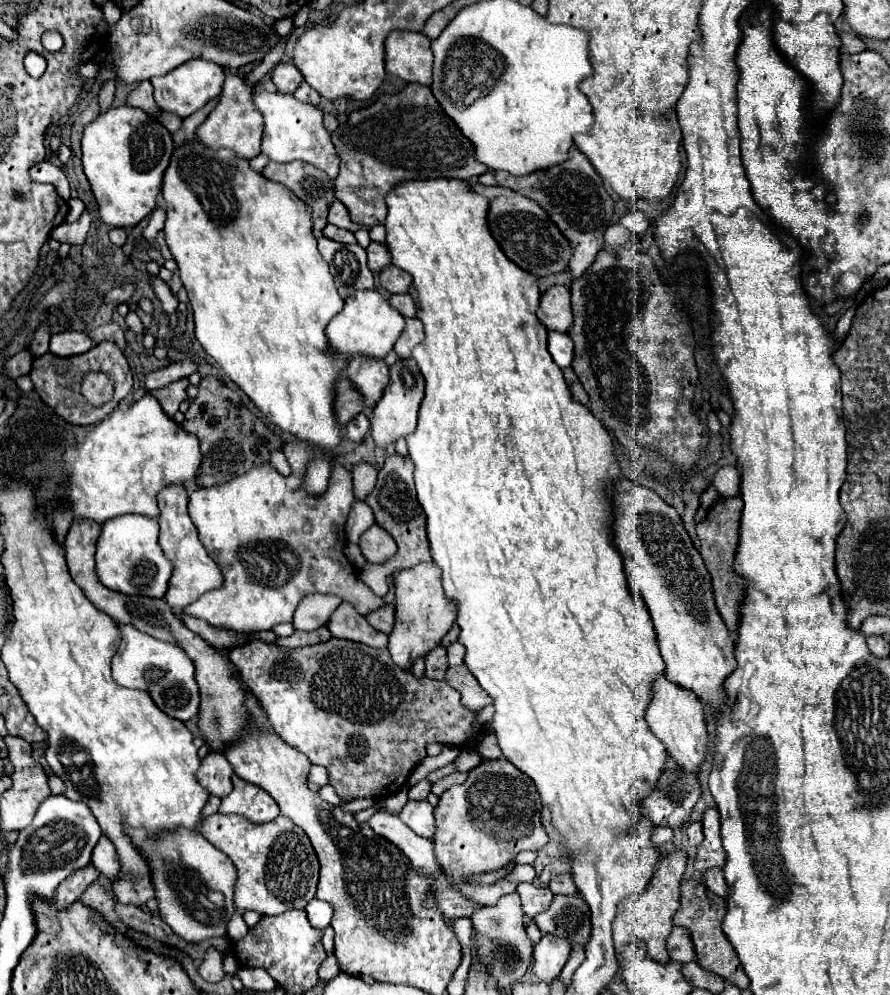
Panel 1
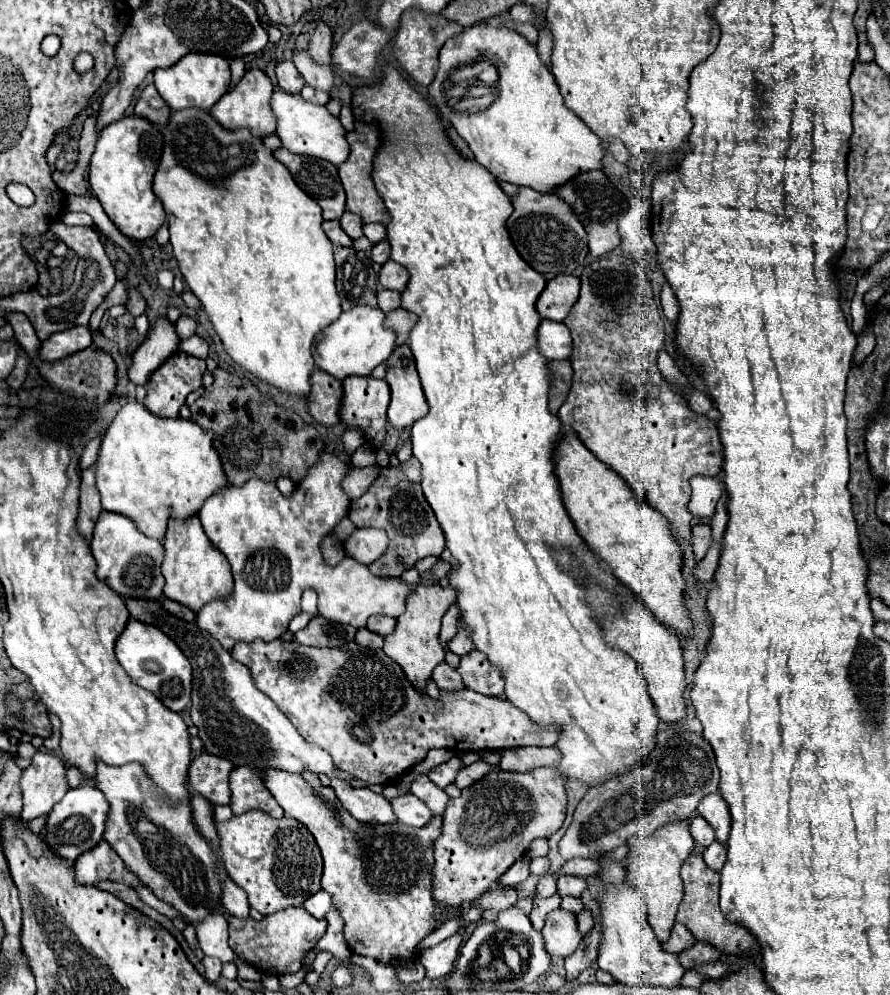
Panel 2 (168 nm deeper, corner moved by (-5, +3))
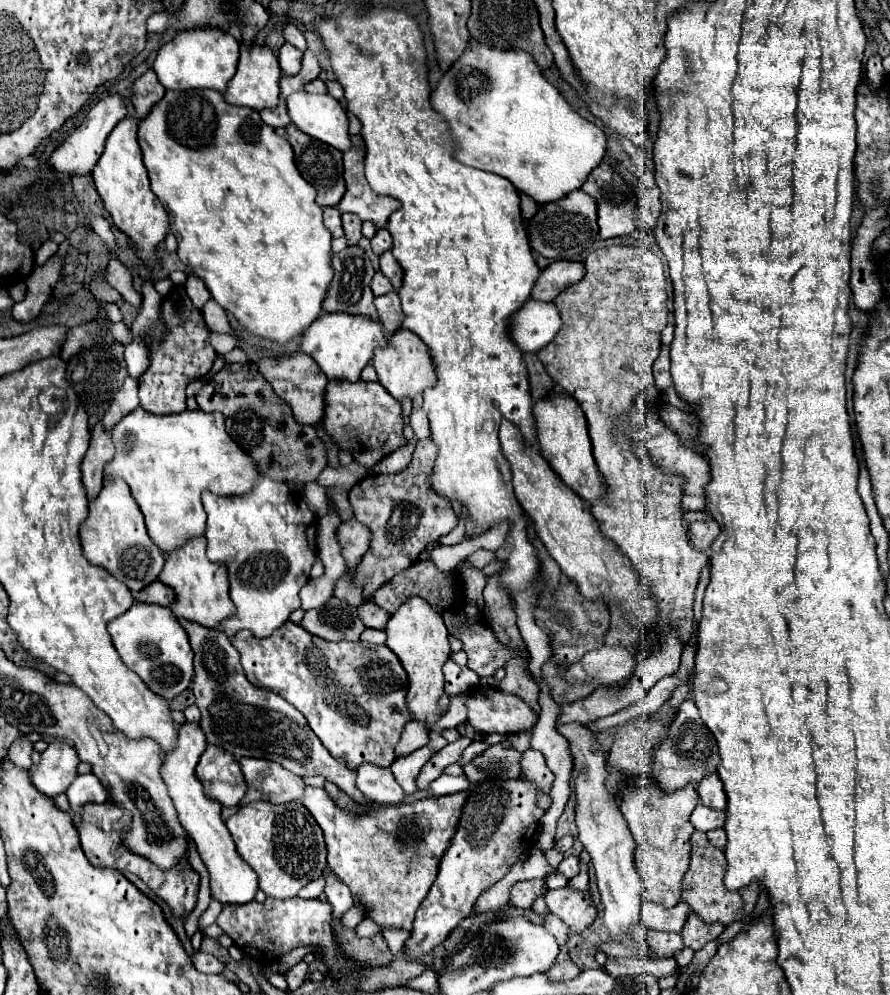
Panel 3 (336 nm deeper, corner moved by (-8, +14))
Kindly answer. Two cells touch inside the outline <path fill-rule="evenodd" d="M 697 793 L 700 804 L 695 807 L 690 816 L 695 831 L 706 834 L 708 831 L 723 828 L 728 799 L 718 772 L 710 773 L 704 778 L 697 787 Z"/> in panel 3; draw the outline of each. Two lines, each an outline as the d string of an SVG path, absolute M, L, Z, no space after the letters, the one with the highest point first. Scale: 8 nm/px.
M718 772L710 773L708 777L704 778L697 787L697 793L701 805L719 811L725 811L726 806L728 806L724 784L722 784Z
M701 803L695 807L692 816L690 816L690 822L692 822L695 831L701 831L704 834L723 828L725 821L725 811L711 809L708 806L701 805Z

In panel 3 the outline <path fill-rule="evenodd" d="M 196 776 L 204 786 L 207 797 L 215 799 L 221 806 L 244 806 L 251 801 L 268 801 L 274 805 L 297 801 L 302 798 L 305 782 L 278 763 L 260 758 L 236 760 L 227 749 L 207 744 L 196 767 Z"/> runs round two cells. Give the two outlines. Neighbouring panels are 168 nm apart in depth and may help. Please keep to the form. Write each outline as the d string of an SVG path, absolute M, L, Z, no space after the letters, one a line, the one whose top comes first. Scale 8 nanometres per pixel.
M207 744L206 750L202 752L198 761L196 776L204 786L207 797L215 799L221 806L239 806L247 791L239 760L236 760L232 753L228 753L227 749L222 749L219 745Z
M243 758L239 764L247 786L239 806L257 800L280 805L302 798L303 778L282 765L260 758Z

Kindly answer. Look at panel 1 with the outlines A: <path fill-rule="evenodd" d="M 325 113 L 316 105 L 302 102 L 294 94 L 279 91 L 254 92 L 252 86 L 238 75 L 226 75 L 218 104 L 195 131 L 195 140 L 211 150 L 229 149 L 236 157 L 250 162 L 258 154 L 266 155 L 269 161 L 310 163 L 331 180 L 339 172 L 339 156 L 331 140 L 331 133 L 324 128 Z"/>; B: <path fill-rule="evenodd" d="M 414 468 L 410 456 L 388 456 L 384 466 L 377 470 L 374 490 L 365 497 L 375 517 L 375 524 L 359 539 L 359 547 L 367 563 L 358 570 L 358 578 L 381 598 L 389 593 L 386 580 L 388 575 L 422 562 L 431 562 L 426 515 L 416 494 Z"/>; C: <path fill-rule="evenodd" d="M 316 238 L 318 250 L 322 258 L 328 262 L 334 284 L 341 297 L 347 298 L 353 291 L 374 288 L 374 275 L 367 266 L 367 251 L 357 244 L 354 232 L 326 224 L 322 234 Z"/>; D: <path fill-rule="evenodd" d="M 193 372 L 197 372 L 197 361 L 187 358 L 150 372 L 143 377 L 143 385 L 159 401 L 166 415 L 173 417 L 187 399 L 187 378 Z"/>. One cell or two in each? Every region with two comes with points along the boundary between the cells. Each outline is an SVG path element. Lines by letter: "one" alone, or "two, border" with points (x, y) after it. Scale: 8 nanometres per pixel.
A: two, border (253, 91), (251, 96), (252, 103), (263, 119), (260, 142), (261, 153)
B: two, border (375, 524), (379, 524), (395, 540), (397, 551), (382, 562), (367, 562)
C: two, border (322, 234), (340, 242), (356, 244)
D: two, border (186, 378), (170, 382), (154, 389), (150, 393)

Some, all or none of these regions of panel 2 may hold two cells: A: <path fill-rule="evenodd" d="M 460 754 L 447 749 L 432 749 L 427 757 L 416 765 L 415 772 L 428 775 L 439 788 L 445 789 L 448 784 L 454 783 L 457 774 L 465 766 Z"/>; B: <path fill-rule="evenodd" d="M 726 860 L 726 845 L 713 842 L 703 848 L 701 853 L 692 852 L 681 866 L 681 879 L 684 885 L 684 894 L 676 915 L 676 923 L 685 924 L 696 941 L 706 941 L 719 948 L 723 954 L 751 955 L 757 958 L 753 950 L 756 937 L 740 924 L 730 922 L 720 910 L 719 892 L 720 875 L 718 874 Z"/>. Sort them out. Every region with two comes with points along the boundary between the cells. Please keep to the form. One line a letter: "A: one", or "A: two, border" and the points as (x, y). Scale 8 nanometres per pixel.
A: two, border (457, 754), (447, 761), (435, 765), (428, 774)
B: two, border (701, 852), (703, 860), (717, 873)

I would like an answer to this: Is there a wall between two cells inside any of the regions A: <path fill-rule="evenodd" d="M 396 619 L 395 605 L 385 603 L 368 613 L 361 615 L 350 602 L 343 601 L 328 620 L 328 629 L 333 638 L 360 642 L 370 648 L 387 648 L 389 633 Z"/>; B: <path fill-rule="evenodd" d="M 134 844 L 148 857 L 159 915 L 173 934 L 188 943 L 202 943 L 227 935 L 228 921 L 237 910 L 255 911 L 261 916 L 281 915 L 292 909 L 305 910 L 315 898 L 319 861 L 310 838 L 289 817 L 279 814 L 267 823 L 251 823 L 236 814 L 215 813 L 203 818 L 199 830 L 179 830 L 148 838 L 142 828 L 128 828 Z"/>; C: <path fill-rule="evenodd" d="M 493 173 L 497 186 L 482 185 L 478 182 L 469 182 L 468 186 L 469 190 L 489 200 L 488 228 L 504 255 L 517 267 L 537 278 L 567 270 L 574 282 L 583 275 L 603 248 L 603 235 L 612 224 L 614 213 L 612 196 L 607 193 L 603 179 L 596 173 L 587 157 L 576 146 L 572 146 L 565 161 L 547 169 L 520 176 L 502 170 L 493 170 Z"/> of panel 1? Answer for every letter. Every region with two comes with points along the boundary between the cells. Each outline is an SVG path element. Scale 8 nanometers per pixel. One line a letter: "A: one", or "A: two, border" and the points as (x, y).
A: two, border (365, 615), (366, 620), (372, 626), (388, 634)
B: two, border (199, 830), (235, 867), (236, 879), (233, 902), (237, 909)
C: two, border (497, 186), (506, 186), (539, 204), (571, 246), (567, 269)

